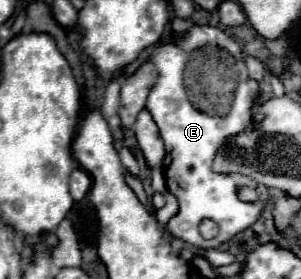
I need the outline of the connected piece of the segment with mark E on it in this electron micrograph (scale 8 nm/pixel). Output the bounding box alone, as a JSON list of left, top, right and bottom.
[145,25,269,249]

